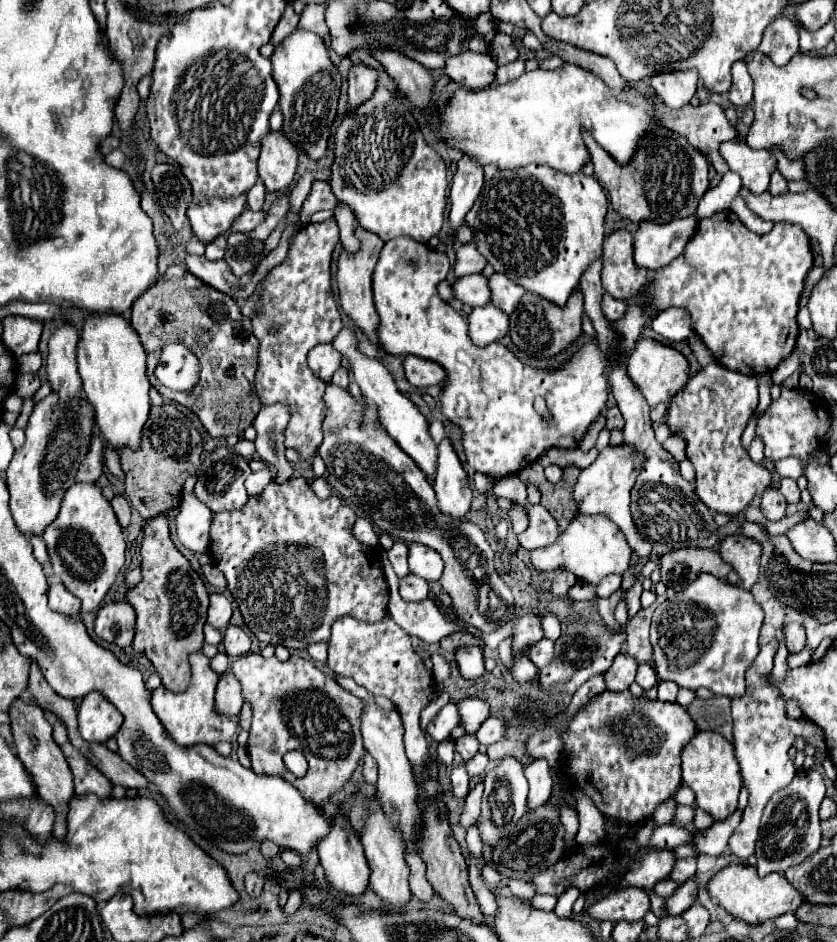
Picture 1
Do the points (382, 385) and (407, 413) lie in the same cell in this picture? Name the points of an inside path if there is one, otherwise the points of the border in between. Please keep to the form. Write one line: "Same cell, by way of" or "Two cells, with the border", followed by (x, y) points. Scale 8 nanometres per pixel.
Same cell, by way of (393, 399)

